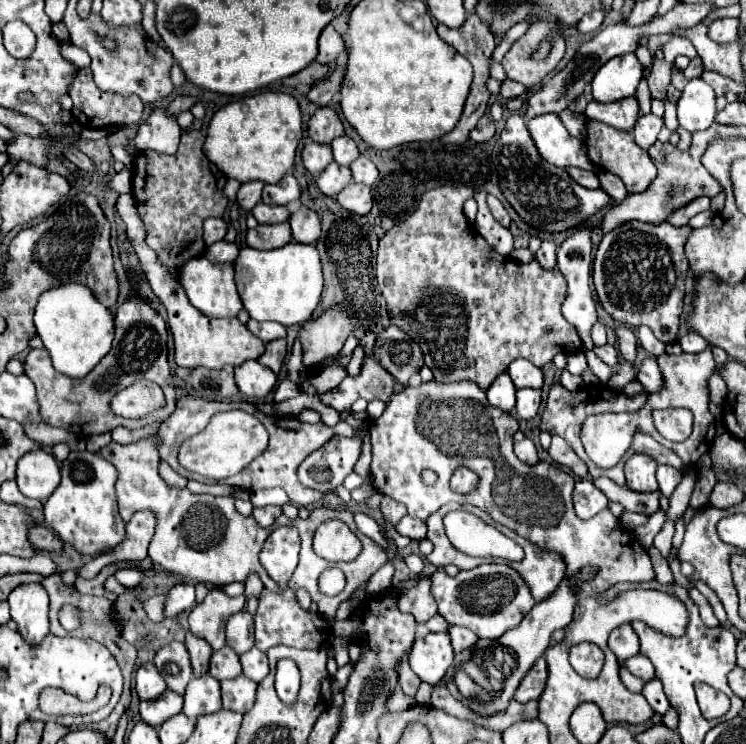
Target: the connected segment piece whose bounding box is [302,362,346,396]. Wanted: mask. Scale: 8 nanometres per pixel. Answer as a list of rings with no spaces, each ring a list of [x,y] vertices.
[[[334,362],[328,368],[324,368],[322,372],[308,376],[306,382],[302,384],[302,390],[308,394],[322,396],[322,394],[330,392],[332,388],[336,388],[344,378],[346,378],[346,370],[342,366],[338,366],[338,362]]]

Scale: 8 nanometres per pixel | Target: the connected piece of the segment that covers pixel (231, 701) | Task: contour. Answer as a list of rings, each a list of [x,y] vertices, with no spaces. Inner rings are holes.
[[[246,676],[222,682],[222,706],[226,710],[244,714],[254,706],[254,696],[256,696],[256,684],[246,680]]]

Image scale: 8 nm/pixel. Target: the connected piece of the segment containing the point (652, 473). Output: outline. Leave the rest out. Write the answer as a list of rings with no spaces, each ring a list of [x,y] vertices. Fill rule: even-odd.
[[[632,454],[626,464],[626,486],[636,492],[654,492],[658,490],[656,480],[656,462],[652,456],[646,454]]]

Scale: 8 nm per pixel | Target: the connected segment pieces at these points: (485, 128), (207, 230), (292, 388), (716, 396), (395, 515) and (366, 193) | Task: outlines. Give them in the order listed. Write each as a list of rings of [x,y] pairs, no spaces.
[[[484,114],[484,116],[478,120],[476,128],[470,132],[470,139],[482,143],[492,139],[492,136],[494,136],[494,120],[492,120],[488,114]]]
[[[208,218],[204,224],[204,244],[210,246],[226,236],[226,222],[222,218]]]
[[[282,380],[280,386],[278,386],[276,392],[274,392],[274,402],[280,404],[282,400],[294,398],[294,396],[298,396],[298,394],[300,394],[300,386],[298,386],[298,384],[294,384],[292,380]]]
[[[710,376],[708,378],[708,390],[710,390],[710,402],[722,404],[726,398],[726,382],[720,376]]]
[[[382,496],[382,502],[380,502],[380,510],[384,514],[384,518],[392,524],[398,524],[404,516],[406,516],[406,506],[398,504],[398,502],[392,502],[390,498]]]
[[[352,182],[350,186],[346,186],[336,196],[336,200],[340,202],[342,208],[346,208],[350,212],[356,212],[356,214],[368,214],[370,208],[372,208],[370,188],[364,186],[364,184],[356,184],[356,182]]]

